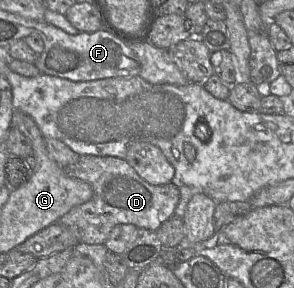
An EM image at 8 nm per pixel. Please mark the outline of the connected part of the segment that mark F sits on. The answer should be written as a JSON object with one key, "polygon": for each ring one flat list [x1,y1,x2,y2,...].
{"polygon":[[37,21,39,28,37,34,41,36,44,42,44,50,38,56,35,66,40,74,51,75,55,77,65,78,70,81,91,81,112,77,134,77,140,75,140,64,129,44,125,44,121,40,109,34,102,28,95,32,80,32,70,35,51,24,44,21]]}

